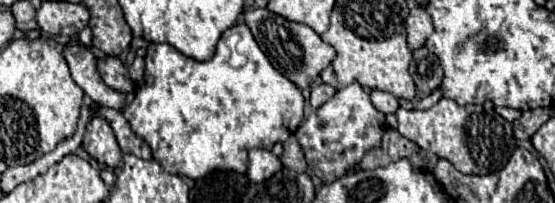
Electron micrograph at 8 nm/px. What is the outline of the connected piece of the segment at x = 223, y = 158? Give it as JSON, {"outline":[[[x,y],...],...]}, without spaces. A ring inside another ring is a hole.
{"outline":[[[241,22],[219,38],[215,56],[207,62],[187,58],[169,44],[149,44],[145,54],[145,76],[137,82],[135,98],[123,110],[123,116],[127,118],[131,130],[153,148],[153,158],[165,172],[187,178],[203,178],[213,170],[245,172],[247,152],[251,148],[271,150],[275,142],[285,142],[303,122],[303,96],[289,78],[271,66],[253,40],[251,30]],[[235,32],[241,32],[241,56],[245,58],[245,64],[241,66],[229,64],[231,50],[225,44],[225,38]]]}

